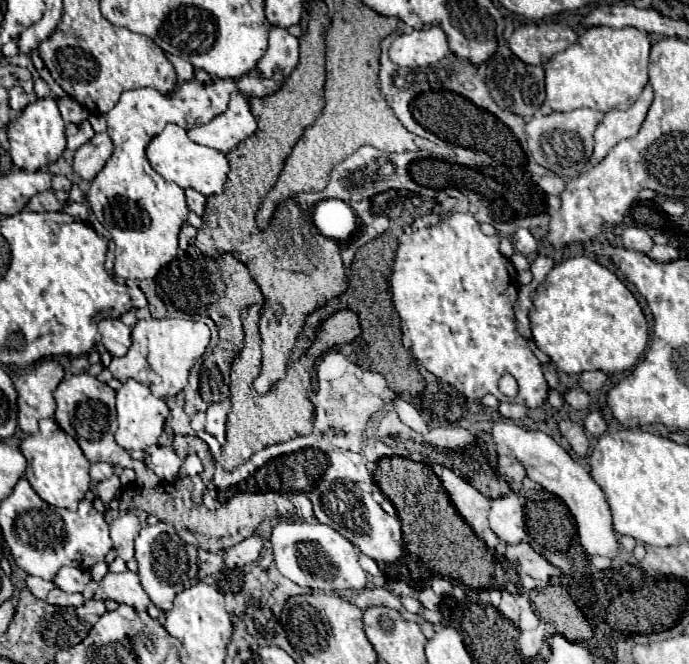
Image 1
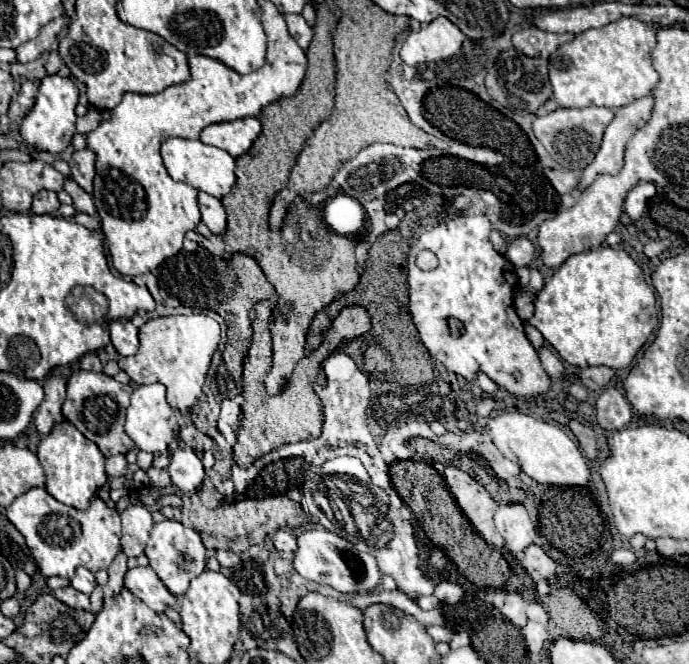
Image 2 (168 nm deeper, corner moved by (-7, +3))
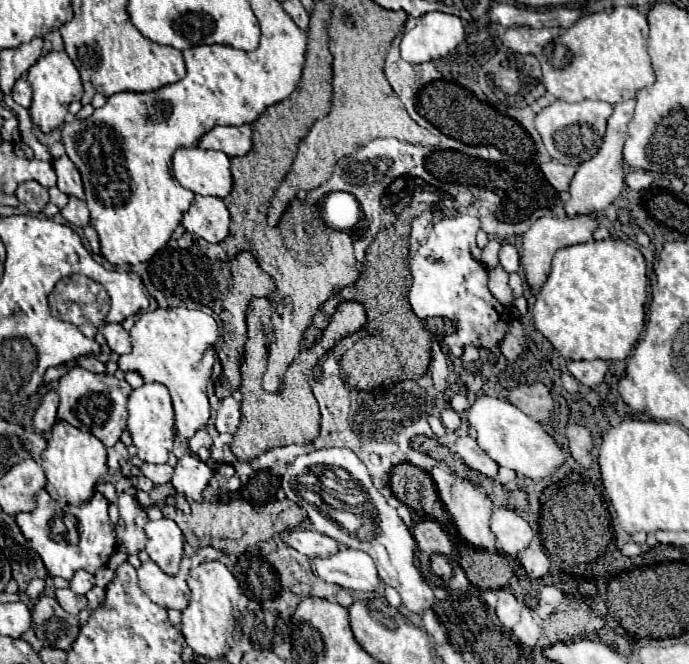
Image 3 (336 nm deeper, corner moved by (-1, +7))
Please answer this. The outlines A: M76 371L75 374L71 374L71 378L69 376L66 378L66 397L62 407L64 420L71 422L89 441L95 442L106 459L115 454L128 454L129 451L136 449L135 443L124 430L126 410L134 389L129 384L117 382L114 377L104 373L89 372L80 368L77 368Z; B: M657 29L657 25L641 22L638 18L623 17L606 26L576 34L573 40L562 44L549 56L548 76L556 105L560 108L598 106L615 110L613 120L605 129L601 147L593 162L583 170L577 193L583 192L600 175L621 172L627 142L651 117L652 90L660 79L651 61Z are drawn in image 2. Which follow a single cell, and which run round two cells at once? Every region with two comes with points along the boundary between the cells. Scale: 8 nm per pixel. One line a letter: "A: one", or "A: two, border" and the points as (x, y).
A: one
B: two, border (651, 94), (643, 95), (626, 105), (620, 105), (615, 110)

